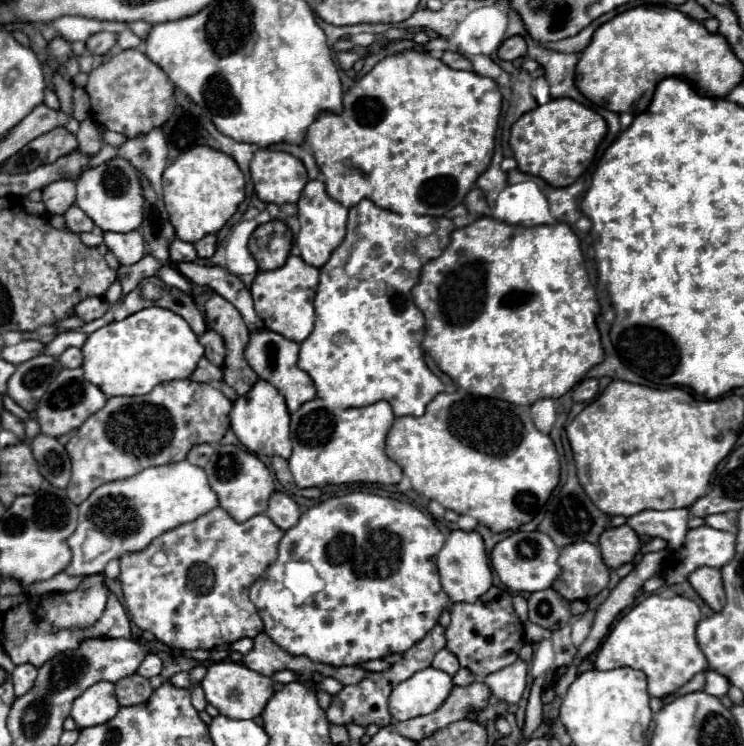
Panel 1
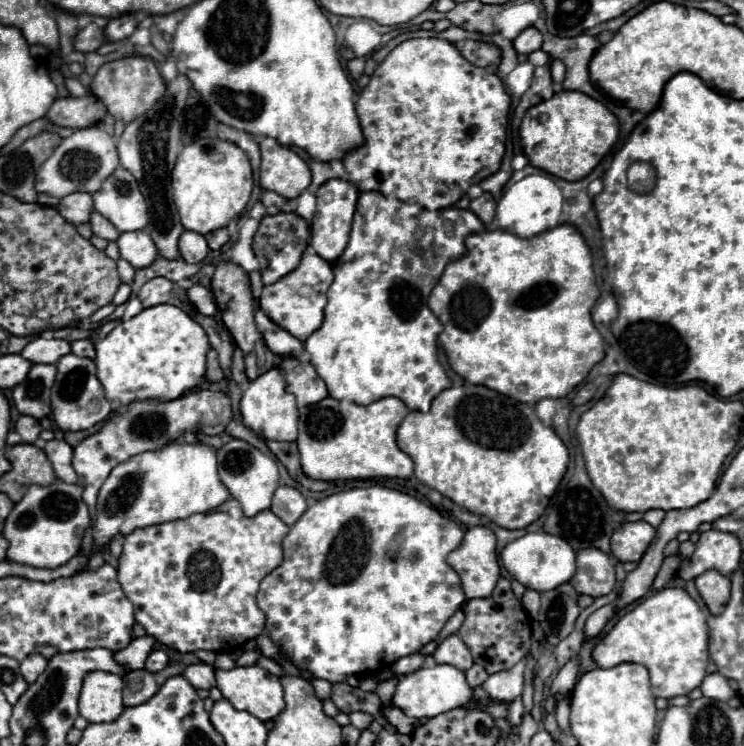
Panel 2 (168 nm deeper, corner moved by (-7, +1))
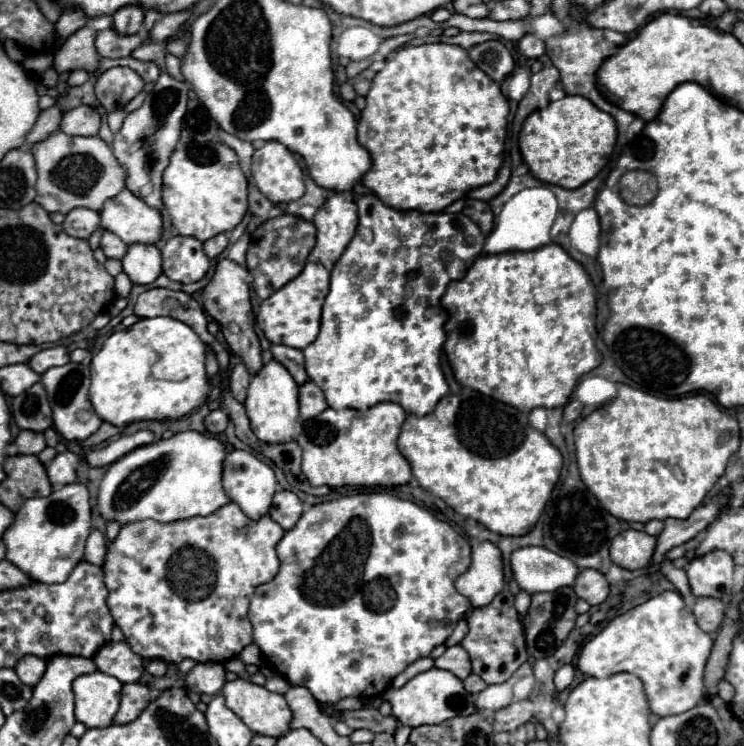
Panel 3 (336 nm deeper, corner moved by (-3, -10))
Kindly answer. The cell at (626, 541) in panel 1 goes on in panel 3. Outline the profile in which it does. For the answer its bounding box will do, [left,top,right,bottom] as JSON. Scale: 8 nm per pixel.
[611,529,657,571]

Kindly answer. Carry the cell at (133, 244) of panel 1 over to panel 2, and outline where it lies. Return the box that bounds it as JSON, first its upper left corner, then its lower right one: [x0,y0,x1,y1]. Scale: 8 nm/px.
[117,230,159,270]

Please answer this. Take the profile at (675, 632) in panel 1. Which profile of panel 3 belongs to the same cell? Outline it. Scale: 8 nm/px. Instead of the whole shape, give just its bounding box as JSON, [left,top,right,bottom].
[577,591,713,717]

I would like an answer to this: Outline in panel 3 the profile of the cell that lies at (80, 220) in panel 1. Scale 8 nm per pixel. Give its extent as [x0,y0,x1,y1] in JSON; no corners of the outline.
[101,231,127,259]

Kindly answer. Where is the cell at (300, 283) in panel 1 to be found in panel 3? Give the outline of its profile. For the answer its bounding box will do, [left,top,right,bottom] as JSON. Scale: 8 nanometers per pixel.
[257,263,329,349]

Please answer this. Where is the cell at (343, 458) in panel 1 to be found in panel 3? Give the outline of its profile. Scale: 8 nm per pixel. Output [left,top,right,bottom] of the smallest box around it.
[297,403,411,487]

